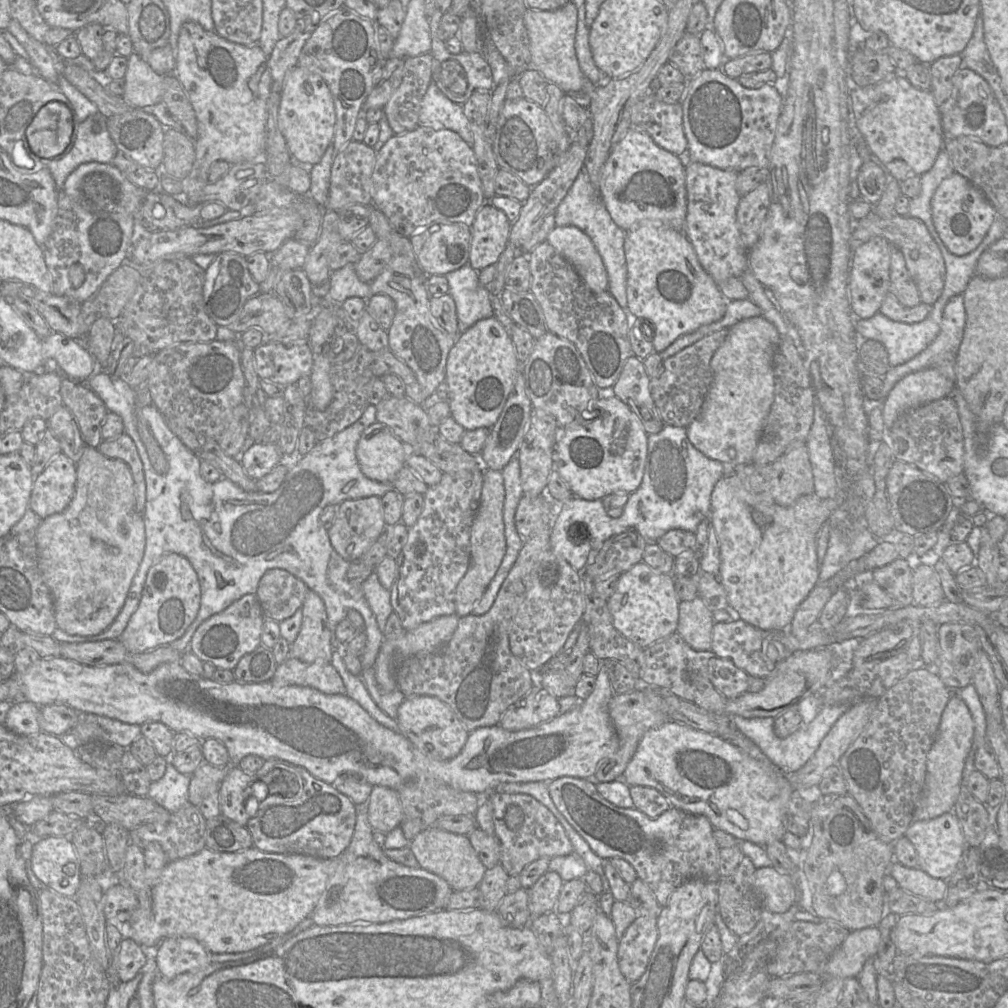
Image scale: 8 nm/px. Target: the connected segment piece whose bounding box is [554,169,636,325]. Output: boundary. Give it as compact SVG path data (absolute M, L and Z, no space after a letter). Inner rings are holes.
M583 169L576 177L566 196L556 208L554 216L555 225L557 227L575 226L591 239L607 272L608 291L625 312L630 325L630 321L635 320L636 317L630 312L627 305L627 266L624 253L626 231L618 227L611 218L603 199L598 190L591 184L585 169Z

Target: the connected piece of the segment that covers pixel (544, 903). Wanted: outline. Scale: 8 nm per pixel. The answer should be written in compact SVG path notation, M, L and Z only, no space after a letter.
M548 870L527 890L530 920L554 911L563 883L558 873Z

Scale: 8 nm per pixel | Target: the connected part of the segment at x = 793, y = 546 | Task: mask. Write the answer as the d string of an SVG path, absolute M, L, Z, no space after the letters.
M727 469L711 495L710 522L720 547L718 579L724 587L729 605L738 617L755 628L765 631L787 630L799 605L818 582L820 563L817 559L817 539L822 525L844 503L844 493L836 498L820 499L815 493L800 497L790 506L758 504L750 506L734 495L739 479L734 469Z

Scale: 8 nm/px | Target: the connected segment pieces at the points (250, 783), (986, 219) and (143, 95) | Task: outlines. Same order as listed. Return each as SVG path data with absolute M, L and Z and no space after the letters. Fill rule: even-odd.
M239 766L230 770L219 788L221 814L241 826L246 826L250 816L246 804L250 797L259 802L268 796L268 786L257 779L256 774L247 774Z
M956 172L942 180L931 198L930 205L933 224L940 239L947 249L957 256L974 250L997 217L994 207L984 194L968 179Z
M135 52L127 58L122 98L131 107L144 108L162 102L163 75L157 74Z

